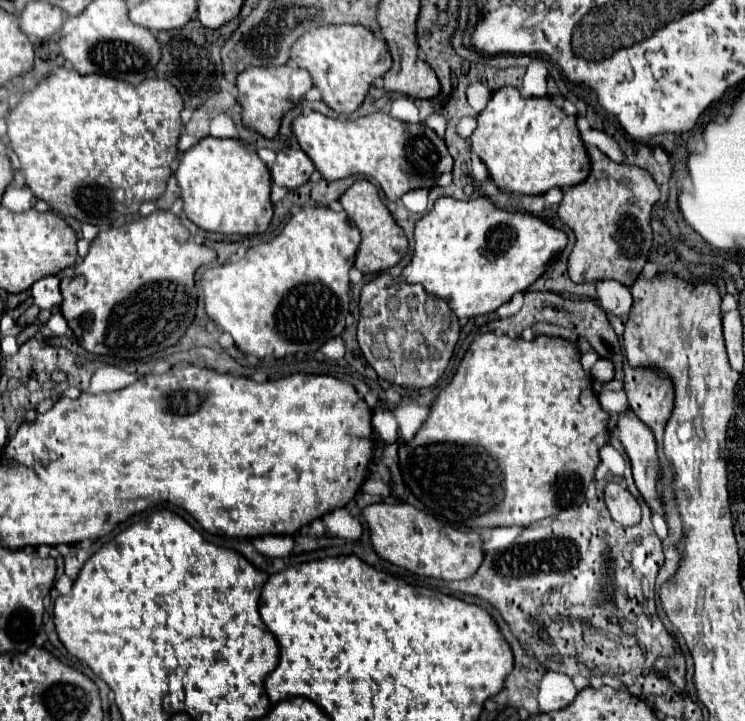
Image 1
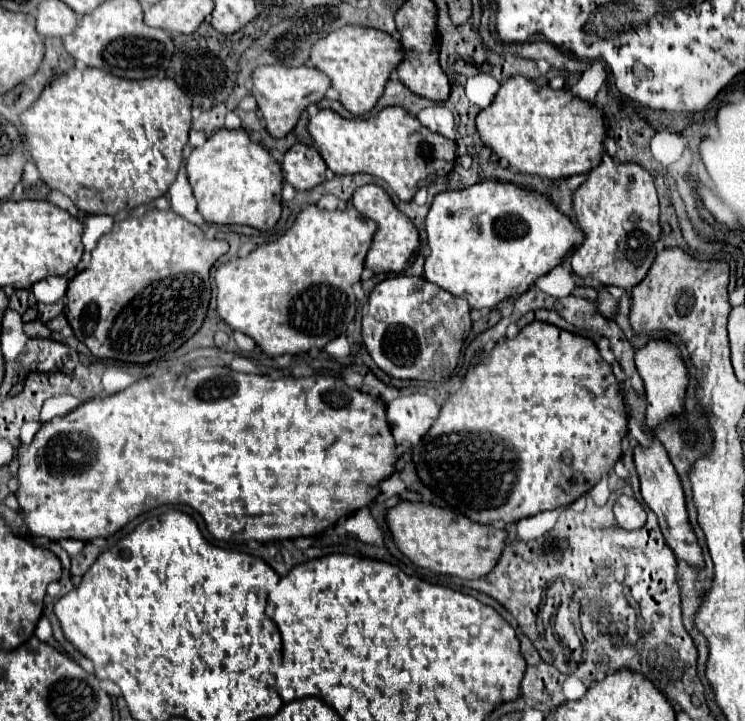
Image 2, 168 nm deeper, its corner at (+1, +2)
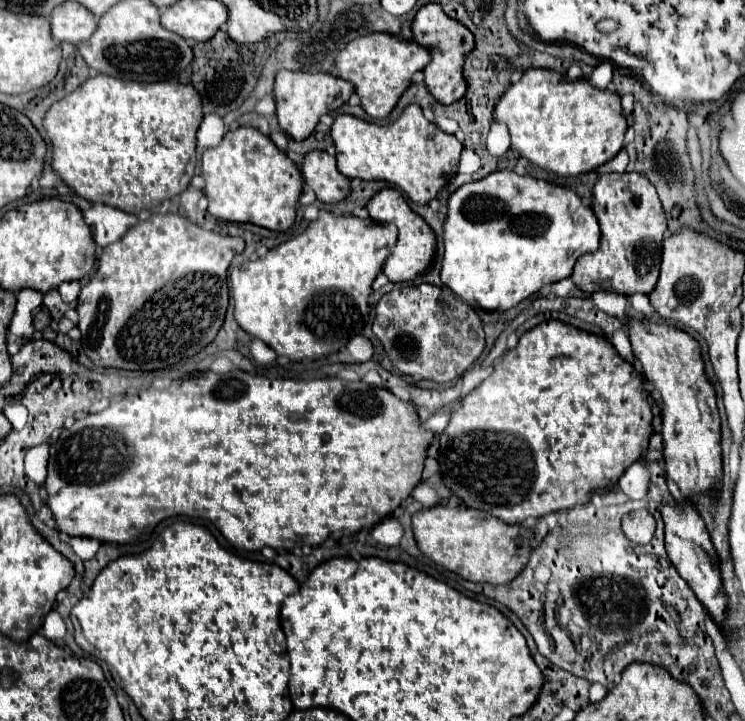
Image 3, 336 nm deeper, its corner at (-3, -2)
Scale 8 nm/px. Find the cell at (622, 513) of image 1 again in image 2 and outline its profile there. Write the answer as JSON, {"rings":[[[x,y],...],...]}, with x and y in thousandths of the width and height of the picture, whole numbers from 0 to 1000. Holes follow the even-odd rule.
{"rings":[[[832,687],[827,692],[824,717],[827,717],[830,728],[838,731],[838,734],[859,734],[867,725],[867,709],[846,687]]]}

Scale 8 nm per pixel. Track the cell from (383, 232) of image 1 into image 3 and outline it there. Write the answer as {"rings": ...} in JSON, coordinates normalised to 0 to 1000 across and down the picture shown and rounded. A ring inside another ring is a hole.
{"rings":[[[513,262],[507,265],[497,282],[494,282],[494,295],[502,307],[507,309],[532,309],[534,320],[537,320],[537,329],[534,329],[534,337],[529,340],[523,356],[518,359],[515,365],[515,381],[526,390],[526,393],[540,393],[540,390],[553,390],[558,387],[561,381],[566,381],[577,365],[580,365],[580,356],[583,356],[583,345],[585,345],[585,326],[583,320],[577,318],[577,312],[564,301],[558,298],[545,276],[540,273],[540,268],[534,262]]]}

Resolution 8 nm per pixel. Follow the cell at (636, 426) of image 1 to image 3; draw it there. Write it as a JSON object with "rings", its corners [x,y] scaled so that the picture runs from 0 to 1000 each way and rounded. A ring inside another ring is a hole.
{"rings":[[[923,698],[921,706],[913,706],[910,700],[889,703],[889,717],[894,725],[894,764],[902,778],[902,784],[910,789],[910,795],[921,803],[937,834],[945,839],[950,853],[961,861],[961,867],[969,872],[969,864],[974,859],[977,845],[977,828],[969,817],[969,800],[966,800],[966,781],[961,761],[953,750],[953,742],[948,736],[948,728],[942,717],[934,712],[934,706]]]}

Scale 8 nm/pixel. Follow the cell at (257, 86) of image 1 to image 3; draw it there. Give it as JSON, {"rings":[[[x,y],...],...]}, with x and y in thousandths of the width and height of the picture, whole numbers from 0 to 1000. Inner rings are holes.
{"rings":[[[387,96],[373,98],[368,115],[373,171],[381,184],[387,184],[397,196],[405,196],[421,182],[430,160],[459,148],[472,135],[472,129],[475,129],[475,118],[470,112],[459,107],[448,107],[443,101],[405,101]]]}

